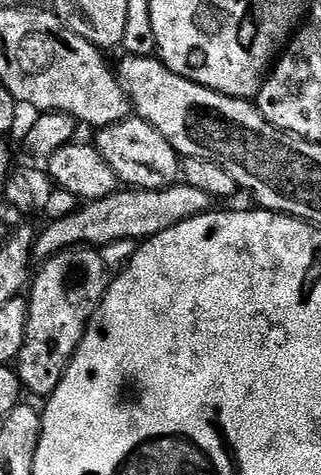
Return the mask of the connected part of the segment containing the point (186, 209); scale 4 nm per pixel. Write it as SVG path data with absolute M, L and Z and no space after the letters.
M180 182L159 192L144 188L124 187L100 200L88 200L76 207L73 214L44 223L38 231L33 253L36 261L53 258L61 250L86 246L102 249L122 240L142 242L152 240L157 234L177 226L194 216L212 211L213 199L202 190Z

